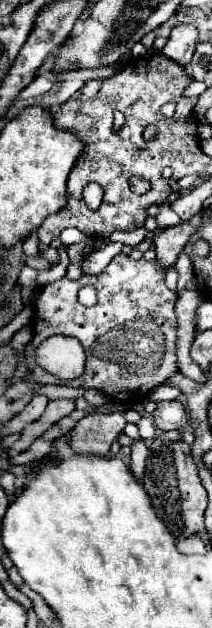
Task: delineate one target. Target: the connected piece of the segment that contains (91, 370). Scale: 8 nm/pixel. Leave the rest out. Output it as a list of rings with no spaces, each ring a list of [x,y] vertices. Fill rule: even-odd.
[[[118,254],[112,258],[112,262],[106,266],[106,270],[98,276],[92,274],[82,274],[78,280],[70,280],[68,276],[42,286],[40,292],[36,294],[36,304],[34,304],[34,338],[26,346],[26,364],[32,370],[34,378],[40,384],[68,384],[68,386],[82,386],[82,388],[94,388],[100,392],[106,392],[106,396],[112,402],[138,402],[146,398],[154,388],[166,384],[170,376],[178,372],[178,362],[176,362],[176,292],[168,290],[164,284],[164,270],[158,266],[156,260],[132,260],[128,254]],[[94,282],[98,290],[98,304],[86,308],[78,302],[78,290],[86,284]],[[50,336],[72,336],[78,338],[80,344],[84,346],[86,352],[86,370],[82,376],[72,378],[72,380],[60,380],[58,376],[50,374],[48,370],[40,368],[36,364],[36,348],[42,344],[42,340]]]

